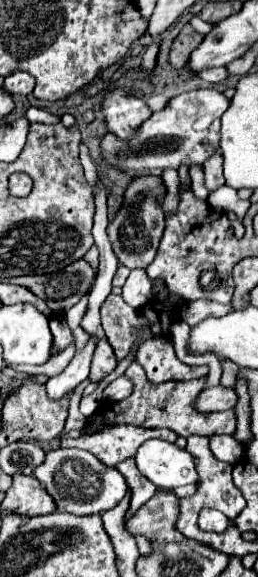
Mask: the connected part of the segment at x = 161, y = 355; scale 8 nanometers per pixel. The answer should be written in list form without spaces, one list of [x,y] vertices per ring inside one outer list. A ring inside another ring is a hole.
[[[149,337],[137,351],[137,361],[151,383],[185,381],[207,373],[207,367],[185,365],[177,359],[173,345],[165,337]]]

